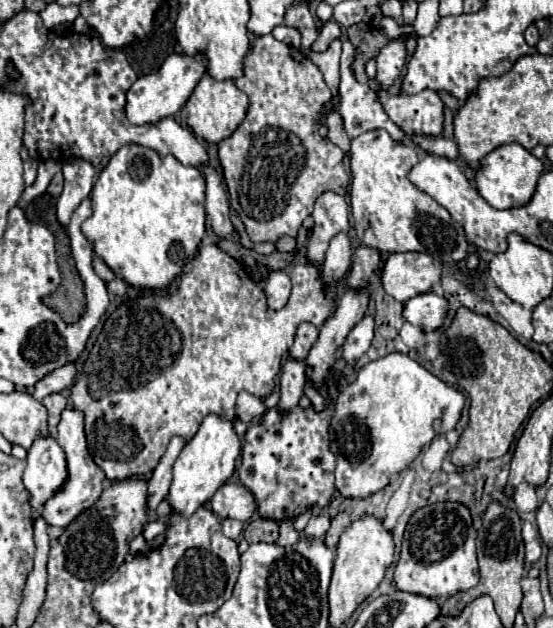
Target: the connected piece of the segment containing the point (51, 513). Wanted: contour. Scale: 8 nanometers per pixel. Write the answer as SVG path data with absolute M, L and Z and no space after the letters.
M69 405L63 415L61 415L61 423L59 423L59 433L57 433L57 443L63 447L65 457L67 457L67 479L61 485L61 489L57 493L53 493L53 497L45 503L45 511L43 517L49 525L55 527L67 527L79 513L83 513L85 509L89 509L101 495L103 491L103 471L95 465L95 461L91 459L89 451L87 451L87 441L85 441L85 433L83 433L83 415L79 411L73 411L73 407Z

